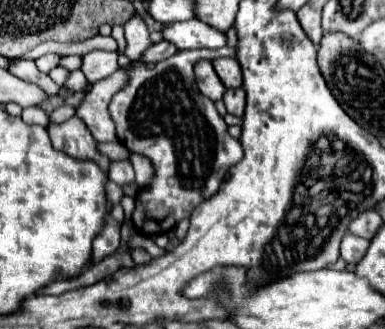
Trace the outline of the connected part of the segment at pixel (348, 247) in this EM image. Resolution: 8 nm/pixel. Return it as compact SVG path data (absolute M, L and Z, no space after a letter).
M347 232L343 242L341 242L341 258L345 262L357 264L365 256L367 248L369 248L369 240L367 238L361 238L361 236L355 236L355 234Z

